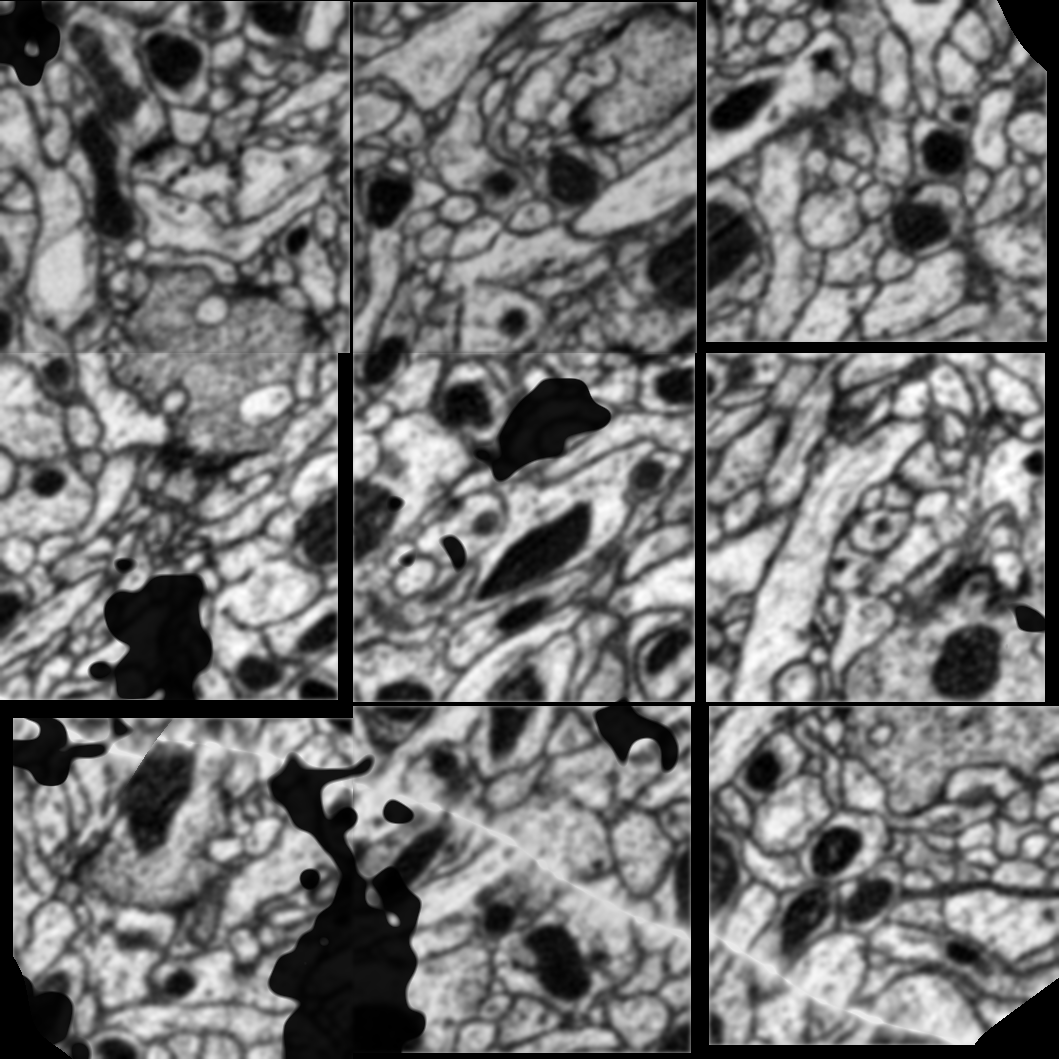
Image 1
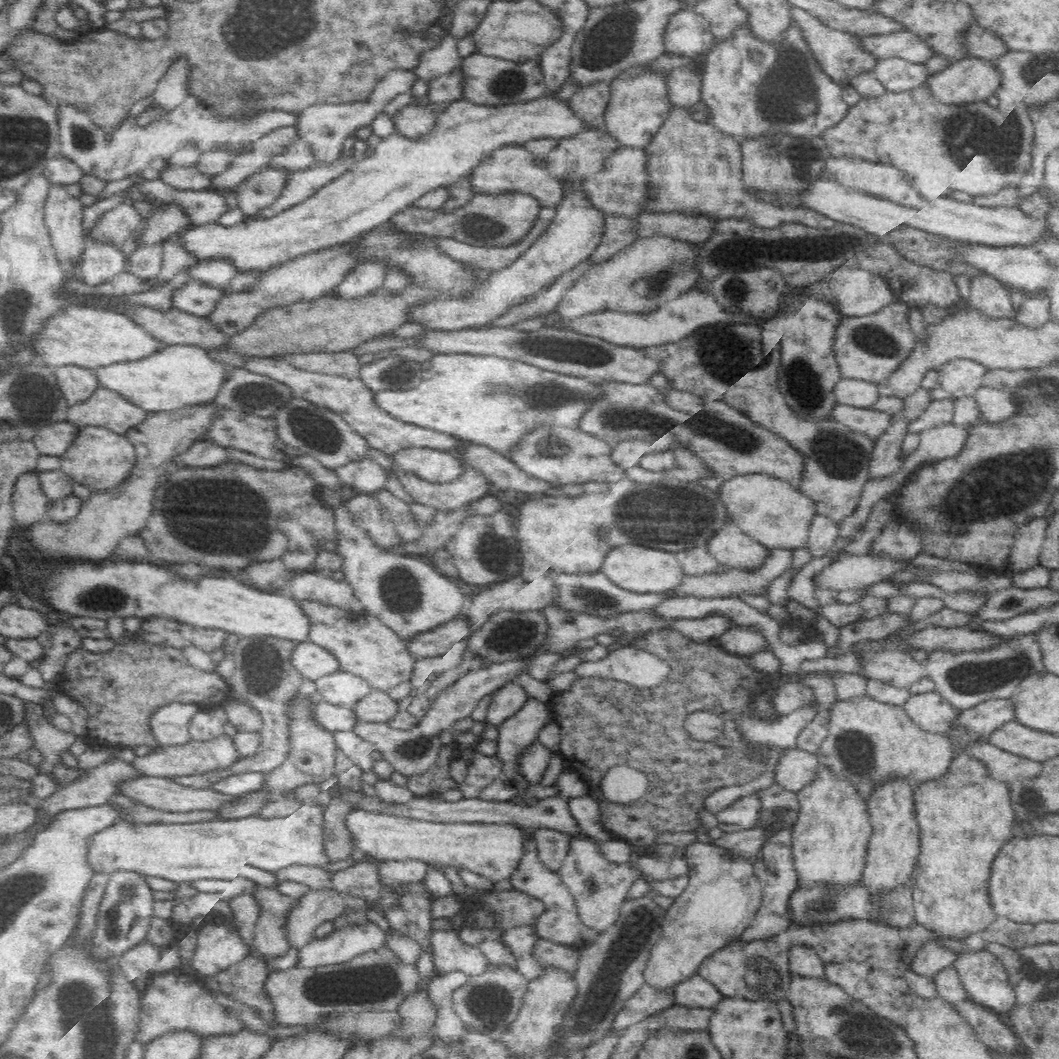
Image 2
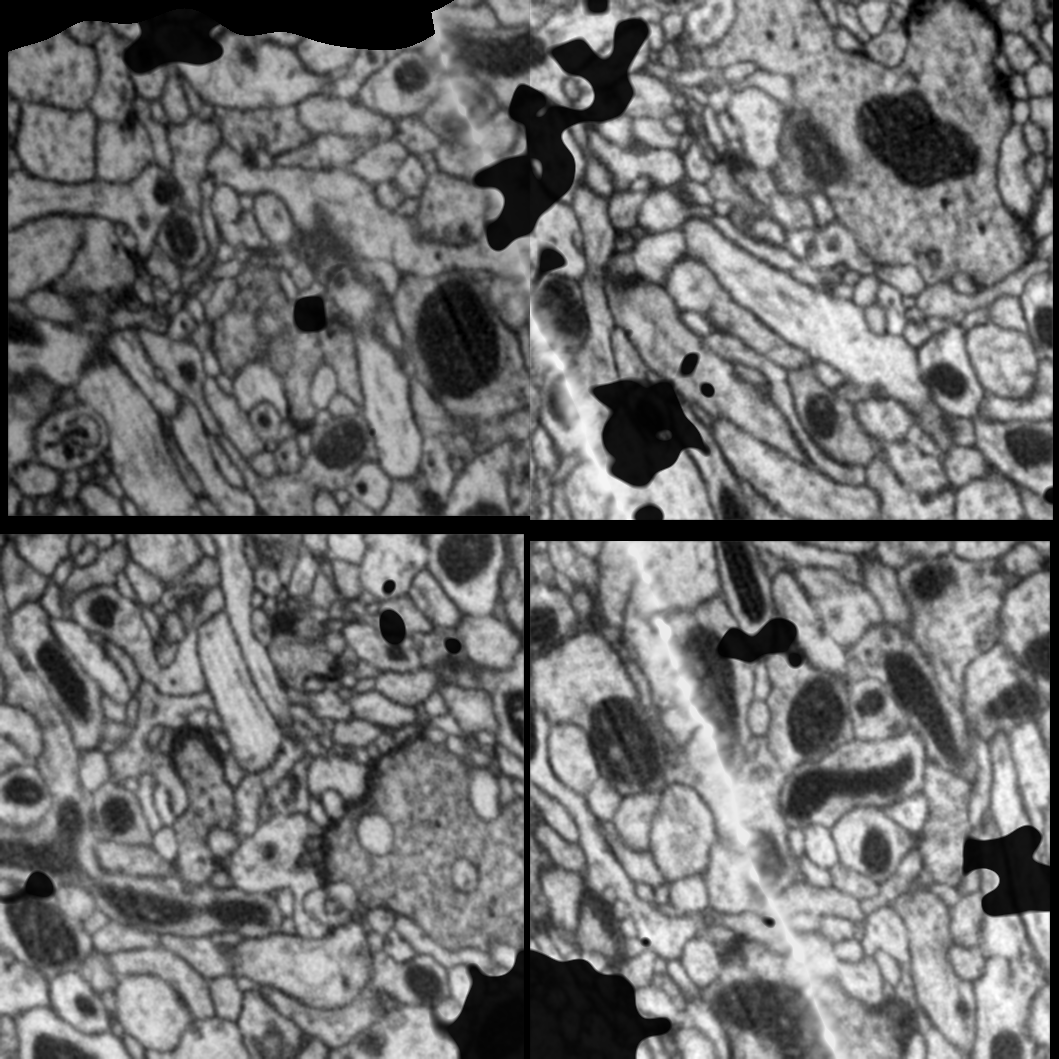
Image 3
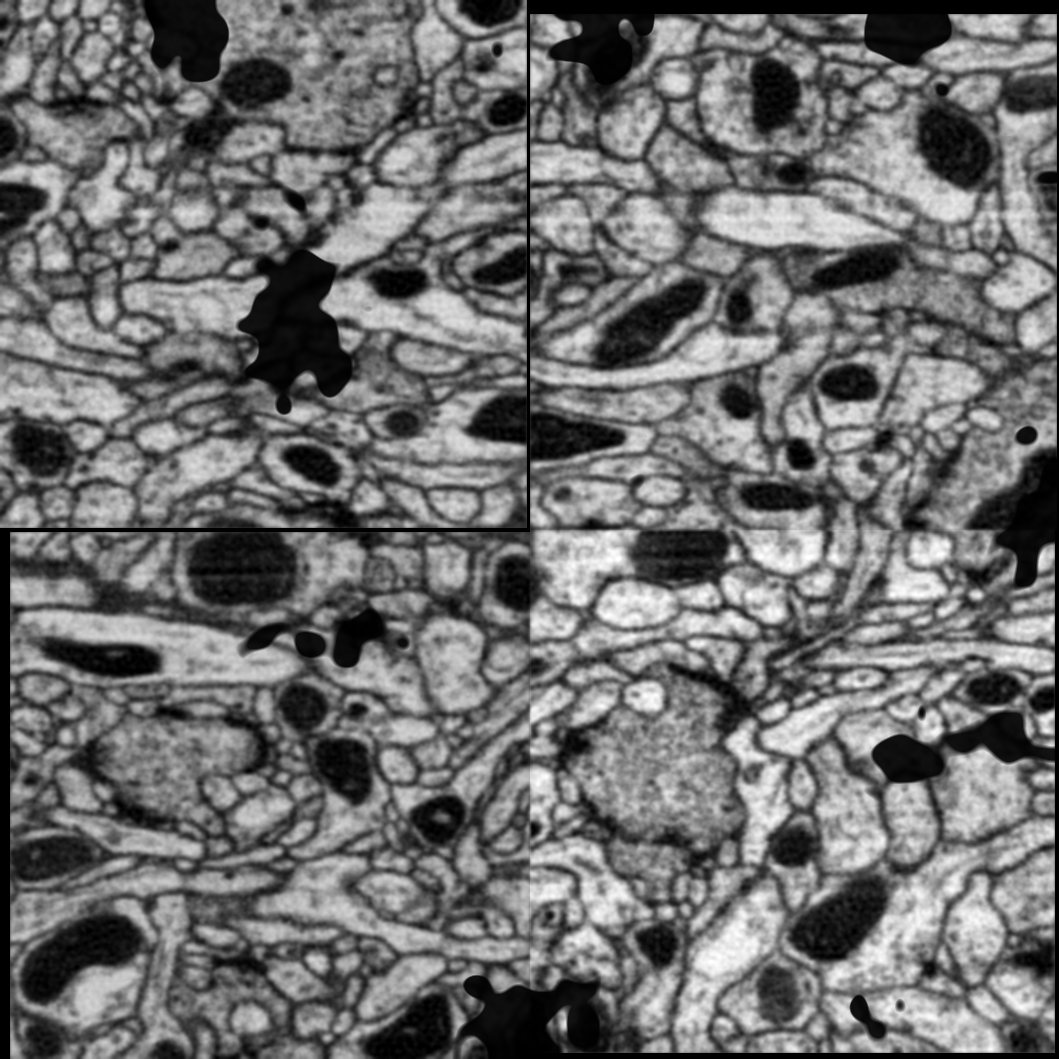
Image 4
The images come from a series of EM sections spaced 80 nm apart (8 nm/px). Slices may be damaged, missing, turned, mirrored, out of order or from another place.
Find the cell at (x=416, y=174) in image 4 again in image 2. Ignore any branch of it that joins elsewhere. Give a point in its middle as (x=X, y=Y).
(x=415, y=121)

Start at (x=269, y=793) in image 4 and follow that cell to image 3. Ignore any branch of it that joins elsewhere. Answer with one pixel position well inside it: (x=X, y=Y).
(x=230, y=419)

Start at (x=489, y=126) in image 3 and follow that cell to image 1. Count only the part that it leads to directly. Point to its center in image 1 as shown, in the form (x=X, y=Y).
(x=892, y=264)

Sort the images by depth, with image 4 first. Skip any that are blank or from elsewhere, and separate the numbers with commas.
4, 1, 2, 3

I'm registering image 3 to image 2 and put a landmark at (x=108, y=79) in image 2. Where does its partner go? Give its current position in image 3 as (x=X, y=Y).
(x=774, y=27)

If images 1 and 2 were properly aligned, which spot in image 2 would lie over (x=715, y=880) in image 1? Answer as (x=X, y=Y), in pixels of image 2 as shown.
(x=623, y=27)

